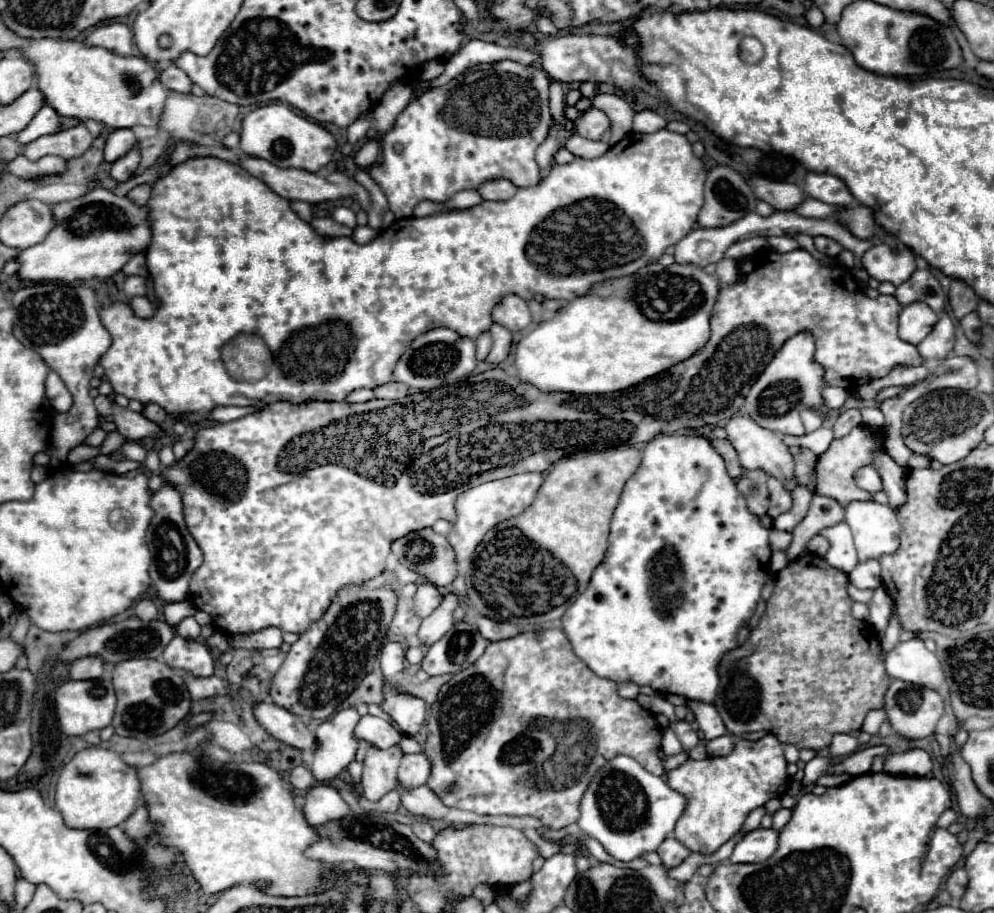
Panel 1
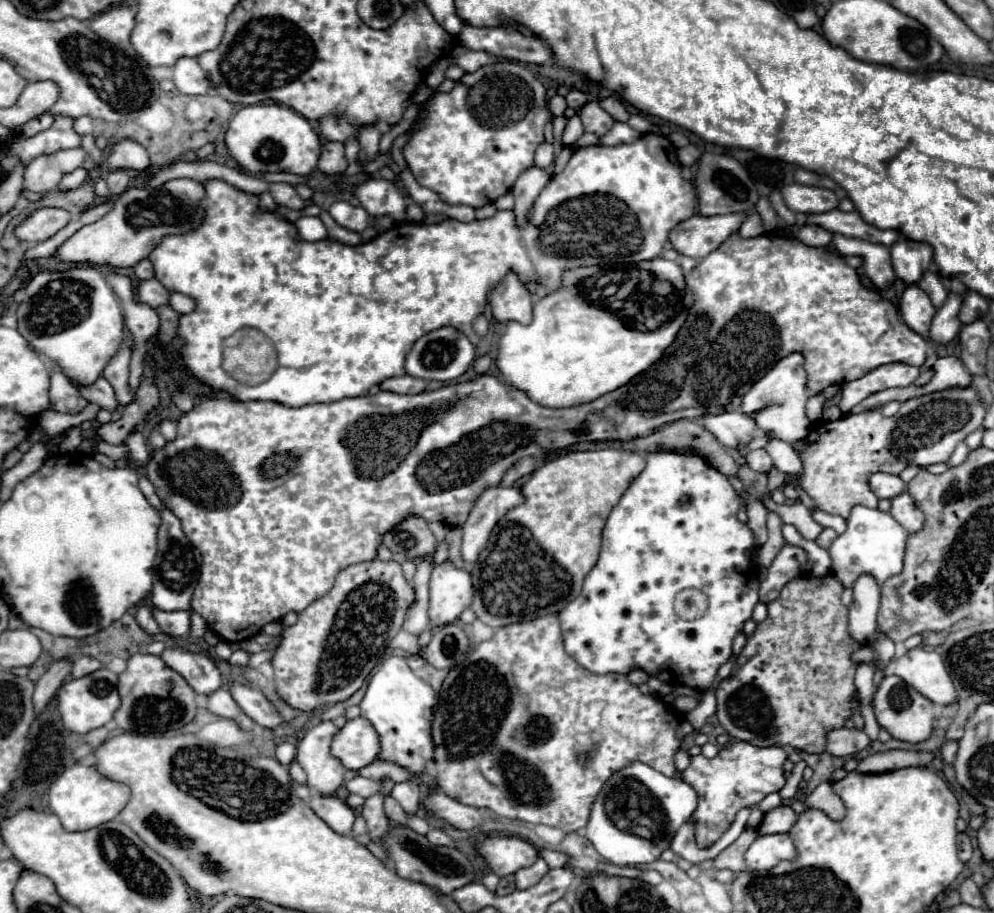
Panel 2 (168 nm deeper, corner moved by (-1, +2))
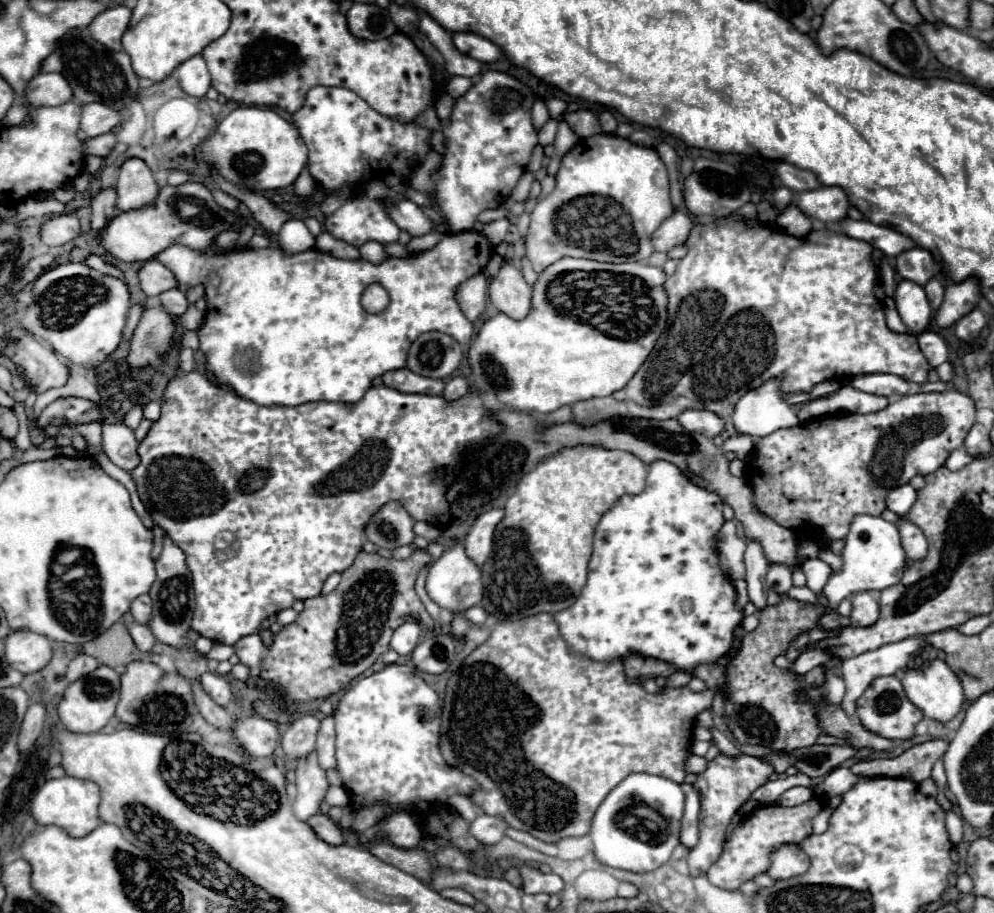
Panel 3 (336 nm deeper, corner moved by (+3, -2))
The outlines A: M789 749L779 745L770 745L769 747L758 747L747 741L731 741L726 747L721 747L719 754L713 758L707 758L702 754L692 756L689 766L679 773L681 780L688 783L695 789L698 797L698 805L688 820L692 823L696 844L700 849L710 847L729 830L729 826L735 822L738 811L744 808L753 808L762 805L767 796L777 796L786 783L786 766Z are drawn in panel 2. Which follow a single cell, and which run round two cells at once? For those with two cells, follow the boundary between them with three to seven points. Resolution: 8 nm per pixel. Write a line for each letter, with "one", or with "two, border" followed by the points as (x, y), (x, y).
A: one

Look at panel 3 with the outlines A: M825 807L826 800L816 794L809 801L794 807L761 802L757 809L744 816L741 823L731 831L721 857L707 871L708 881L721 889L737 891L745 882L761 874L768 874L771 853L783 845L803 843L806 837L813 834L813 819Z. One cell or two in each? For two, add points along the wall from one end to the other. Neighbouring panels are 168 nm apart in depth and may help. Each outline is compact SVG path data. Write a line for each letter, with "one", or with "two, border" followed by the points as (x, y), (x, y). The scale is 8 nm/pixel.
A: one

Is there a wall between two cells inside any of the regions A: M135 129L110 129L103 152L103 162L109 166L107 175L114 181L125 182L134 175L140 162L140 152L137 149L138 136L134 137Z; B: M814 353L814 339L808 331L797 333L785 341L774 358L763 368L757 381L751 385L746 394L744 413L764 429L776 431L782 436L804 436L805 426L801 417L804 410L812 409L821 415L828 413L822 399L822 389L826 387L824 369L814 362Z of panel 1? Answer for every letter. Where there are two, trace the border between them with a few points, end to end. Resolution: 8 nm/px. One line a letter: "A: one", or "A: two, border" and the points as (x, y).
A: two, border (135, 147), (132, 147), (108, 165)
B: one

